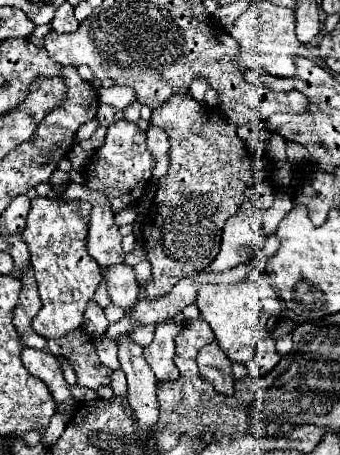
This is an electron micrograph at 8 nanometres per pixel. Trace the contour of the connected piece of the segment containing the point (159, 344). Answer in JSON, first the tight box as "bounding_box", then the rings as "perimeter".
{"bounding_box":[145,321,181,381],"perimeter":[[[167,321],[157,325],[155,339],[151,345],[145,347],[145,361],[153,369],[157,381],[175,381],[179,377],[179,371],[173,363],[175,355],[175,335],[181,331],[181,323]]]}

